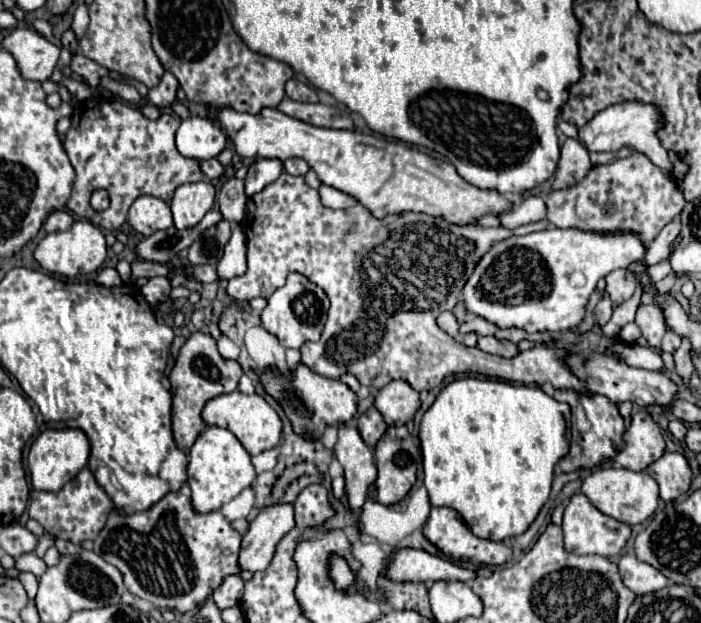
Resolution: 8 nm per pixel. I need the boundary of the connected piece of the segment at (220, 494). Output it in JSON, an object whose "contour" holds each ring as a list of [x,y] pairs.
{"contour":[[[207,426],[189,452],[189,488],[191,488],[191,502],[197,512],[213,512],[219,510],[223,504],[231,502],[241,490],[249,488],[257,478],[255,466],[251,462],[249,452],[241,446],[237,436],[219,426]]]}

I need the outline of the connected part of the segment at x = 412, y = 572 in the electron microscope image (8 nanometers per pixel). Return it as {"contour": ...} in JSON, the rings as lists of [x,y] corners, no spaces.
{"contour":[[[403,548],[393,554],[393,562],[387,570],[387,576],[391,580],[409,580],[409,582],[473,582],[477,578],[475,570],[467,570],[461,566],[455,566],[449,560],[443,560],[439,556],[431,556],[425,550],[413,550]]]}

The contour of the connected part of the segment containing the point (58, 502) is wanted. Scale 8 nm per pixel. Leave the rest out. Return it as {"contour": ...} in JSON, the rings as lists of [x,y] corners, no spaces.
{"contour":[[[83,468],[83,472],[79,472],[59,492],[31,490],[31,502],[27,508],[29,516],[35,518],[45,528],[45,532],[49,532],[55,538],[69,540],[73,544],[81,544],[83,540],[95,540],[103,530],[103,524],[107,522],[107,516],[111,514],[111,510],[113,510],[111,498],[95,482],[89,468]]]}

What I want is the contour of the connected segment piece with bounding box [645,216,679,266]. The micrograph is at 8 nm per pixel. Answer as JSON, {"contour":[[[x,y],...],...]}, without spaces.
{"contour":[[[679,216],[671,224],[667,224],[667,228],[663,228],[663,232],[651,242],[647,256],[645,256],[645,264],[655,266],[663,260],[669,260],[677,236],[679,236]]]}

